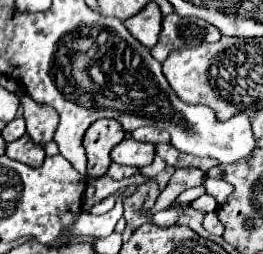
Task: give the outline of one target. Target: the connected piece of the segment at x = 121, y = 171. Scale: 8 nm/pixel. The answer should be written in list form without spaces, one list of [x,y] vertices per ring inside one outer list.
[[[112,162],[110,170],[108,170],[108,176],[112,176],[114,180],[122,180],[122,178],[128,178],[128,176],[132,176],[136,172],[138,172],[138,168],[134,168],[134,166],[122,166],[122,164]]]

